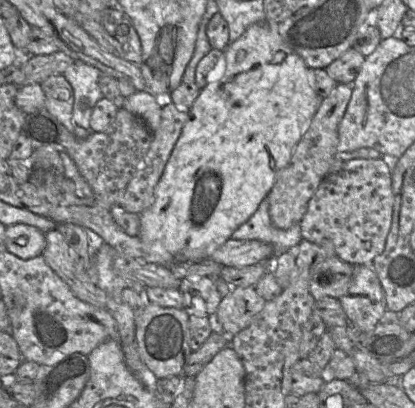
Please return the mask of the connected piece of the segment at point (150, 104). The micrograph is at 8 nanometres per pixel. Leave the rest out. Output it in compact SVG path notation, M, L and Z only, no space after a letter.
M136 91L125 98L124 107L131 113L144 120L149 130L154 133L161 123L161 110L163 105L171 102L170 94L161 94L156 97L147 91Z

